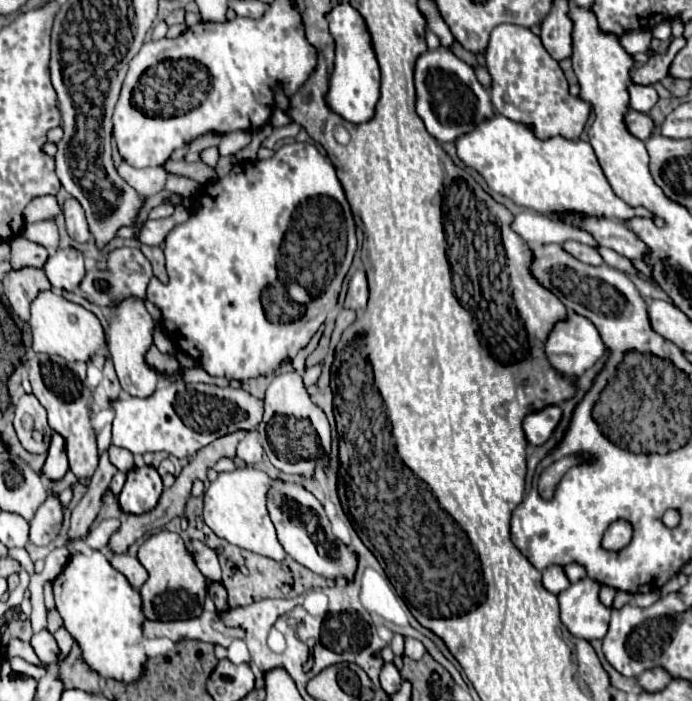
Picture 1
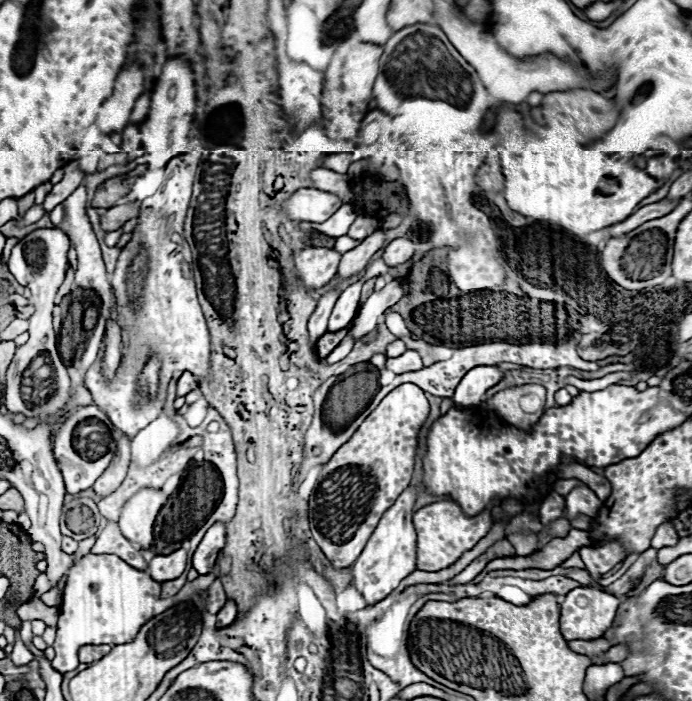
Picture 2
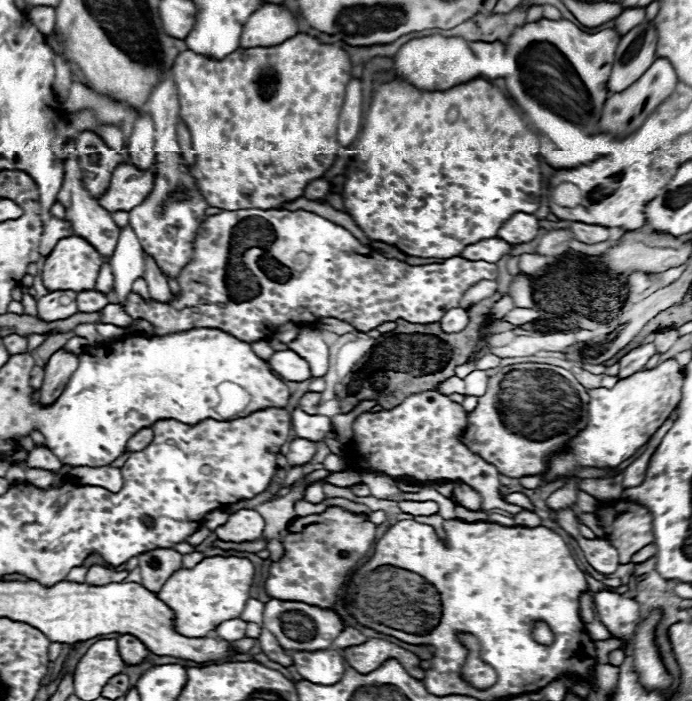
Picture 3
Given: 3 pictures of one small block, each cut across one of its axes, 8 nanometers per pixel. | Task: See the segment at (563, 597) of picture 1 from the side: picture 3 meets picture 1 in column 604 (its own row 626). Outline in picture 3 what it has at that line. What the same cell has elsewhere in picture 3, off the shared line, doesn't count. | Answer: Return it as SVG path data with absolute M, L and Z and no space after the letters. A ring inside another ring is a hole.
M598 592L594 594L598 616L602 624L618 636L620 640L628 640L634 634L634 626L640 616L640 606L636 600L620 596L616 592Z

